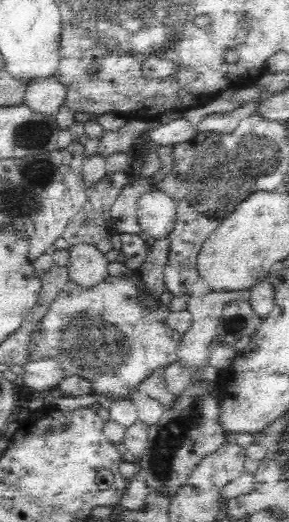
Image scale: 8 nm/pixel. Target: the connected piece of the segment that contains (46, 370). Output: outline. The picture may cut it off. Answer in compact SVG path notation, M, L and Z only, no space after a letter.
M43 355L25 364L22 379L24 385L36 391L57 388L65 376L65 367L57 356Z

